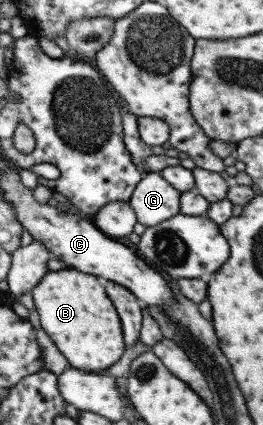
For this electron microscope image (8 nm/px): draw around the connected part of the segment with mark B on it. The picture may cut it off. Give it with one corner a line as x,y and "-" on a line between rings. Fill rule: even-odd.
73,268
47,272
29,292
41,329
54,341
70,367
97,372
110,367
125,350
121,324
96,277

